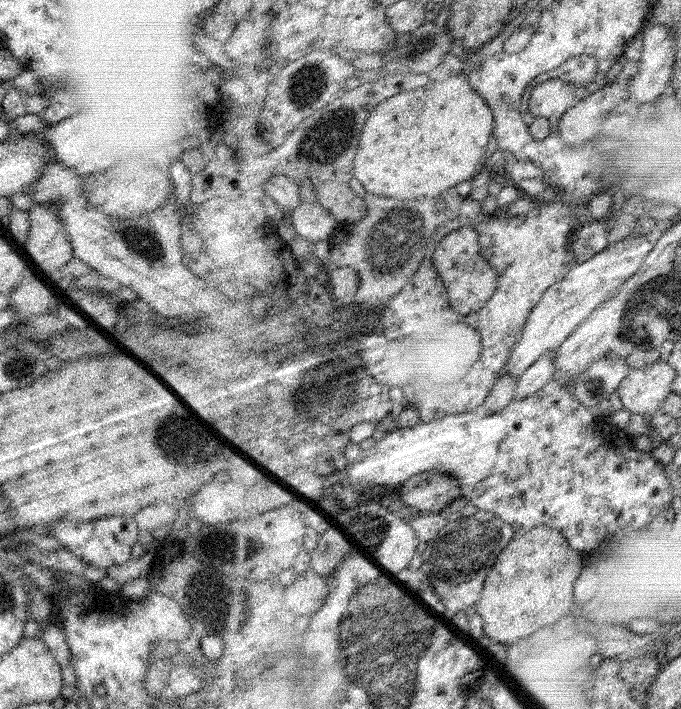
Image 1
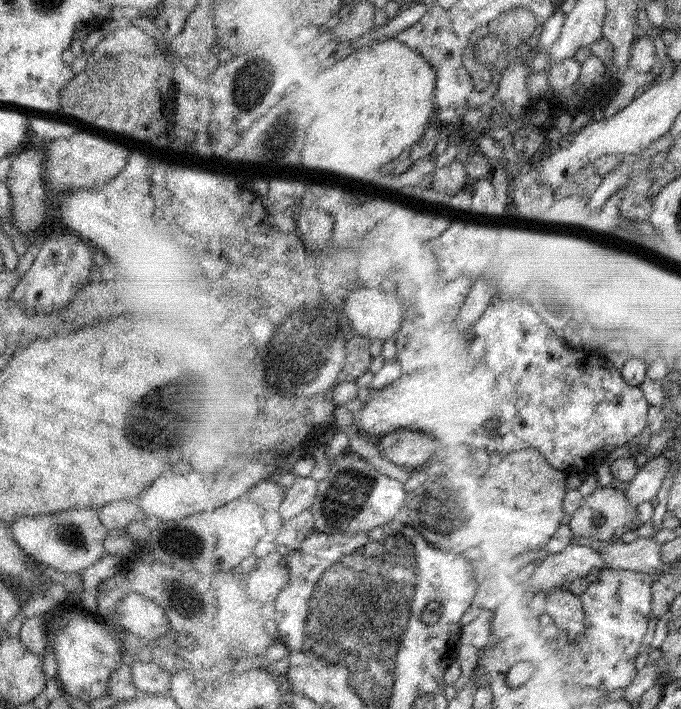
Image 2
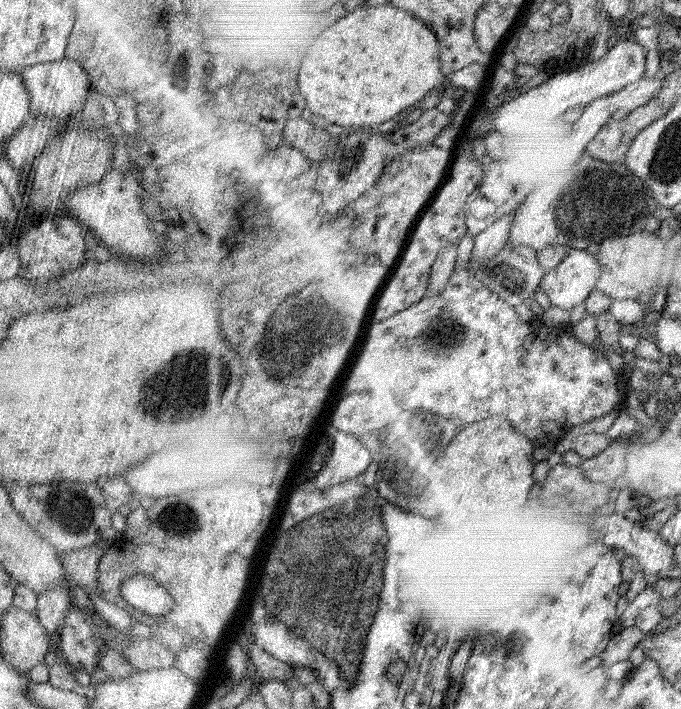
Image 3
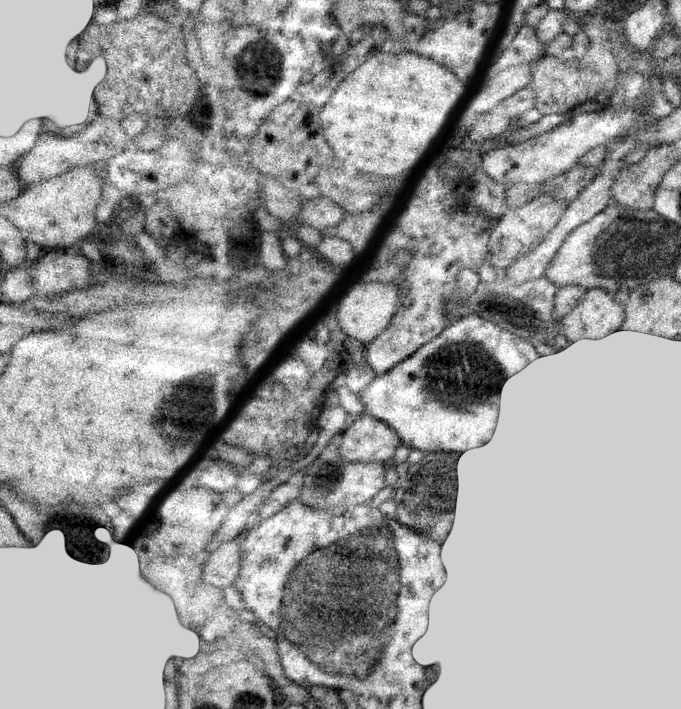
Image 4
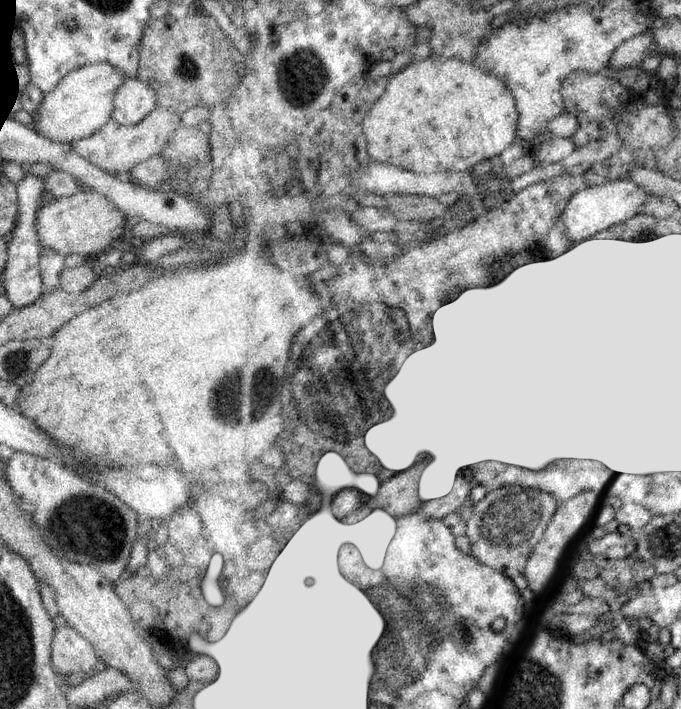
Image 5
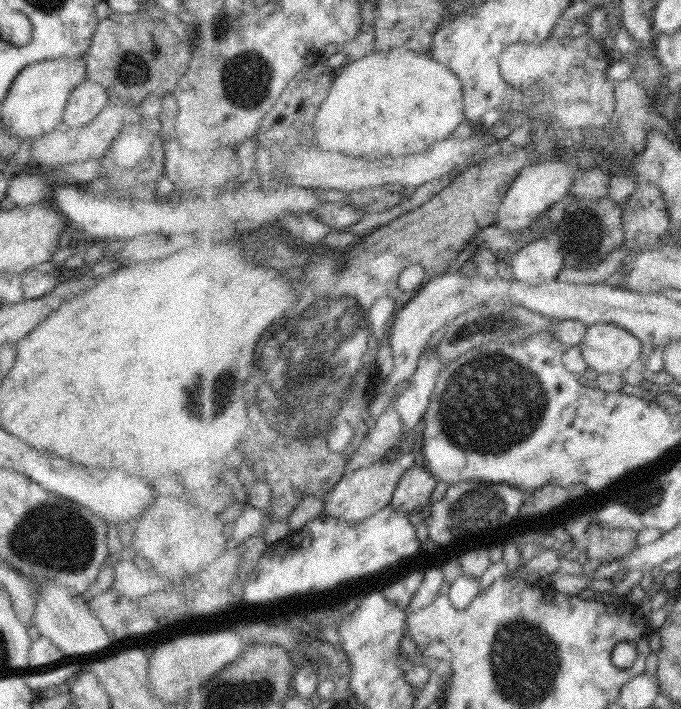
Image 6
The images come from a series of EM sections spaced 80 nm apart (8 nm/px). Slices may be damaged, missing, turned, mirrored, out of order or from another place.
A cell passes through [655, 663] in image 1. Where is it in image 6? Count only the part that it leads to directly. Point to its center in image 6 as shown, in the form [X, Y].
[523, 659]

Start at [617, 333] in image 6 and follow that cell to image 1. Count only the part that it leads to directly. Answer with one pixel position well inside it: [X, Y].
[647, 390]

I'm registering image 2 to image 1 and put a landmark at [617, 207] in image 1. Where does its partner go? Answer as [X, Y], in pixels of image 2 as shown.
[565, 156]

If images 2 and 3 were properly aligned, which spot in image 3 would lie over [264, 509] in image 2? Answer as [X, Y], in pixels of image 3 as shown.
[271, 489]

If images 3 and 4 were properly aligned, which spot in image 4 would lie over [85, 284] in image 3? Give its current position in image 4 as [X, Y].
[90, 310]

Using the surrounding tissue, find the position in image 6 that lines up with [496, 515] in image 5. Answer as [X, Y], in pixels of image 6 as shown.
[455, 515]

